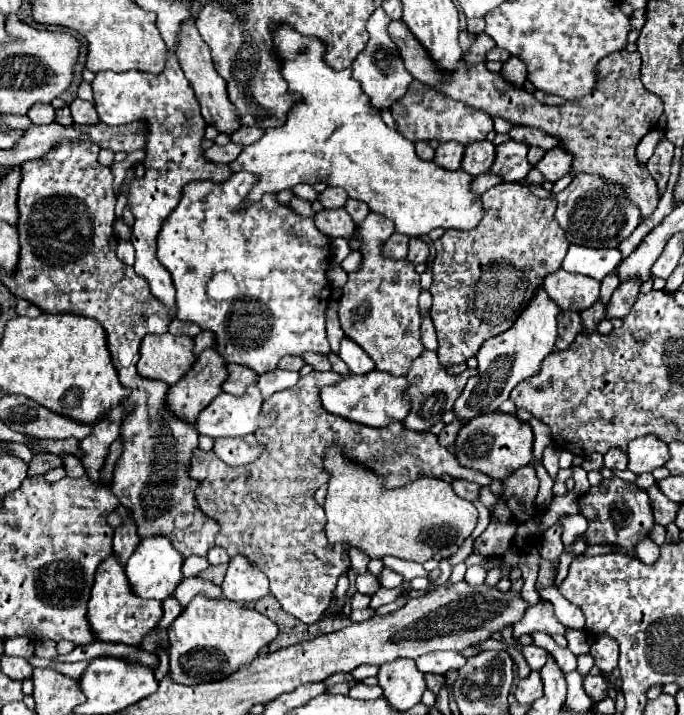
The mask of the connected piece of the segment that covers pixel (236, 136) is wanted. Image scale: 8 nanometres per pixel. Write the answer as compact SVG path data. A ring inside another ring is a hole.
M239 128L237 132L231 134L231 142L239 144L239 146L247 146L253 144L255 140L259 140L263 136L261 128Z

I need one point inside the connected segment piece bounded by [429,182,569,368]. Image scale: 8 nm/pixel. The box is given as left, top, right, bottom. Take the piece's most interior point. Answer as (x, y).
(480, 277)

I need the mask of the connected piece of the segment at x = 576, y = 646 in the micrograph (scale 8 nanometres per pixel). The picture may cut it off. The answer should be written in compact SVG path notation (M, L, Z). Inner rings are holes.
M567 630L565 638L567 638L567 642L569 642L569 650L571 650L575 656L587 654L589 648L591 648L591 644L593 644L591 636L589 636L587 632L583 632L583 630Z

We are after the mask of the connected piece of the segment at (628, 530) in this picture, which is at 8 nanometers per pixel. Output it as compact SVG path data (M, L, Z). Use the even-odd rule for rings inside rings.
M621 478L601 480L599 486L589 488L589 492L579 498L579 508L581 508L581 514L589 520L589 528L583 534L589 540L589 544L603 544L603 542L619 544L621 552L629 556L635 556L635 550L633 550L635 544L645 536L649 536L655 524L651 516L651 502L647 492L637 484L625 482Z

